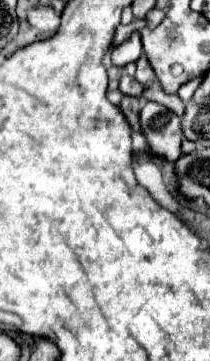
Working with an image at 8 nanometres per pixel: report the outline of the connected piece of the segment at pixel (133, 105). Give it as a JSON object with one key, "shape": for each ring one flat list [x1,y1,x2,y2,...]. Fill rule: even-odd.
{"shape":[[124,96,120,108,122,108,122,112,124,112,131,131,134,130,142,133,140,128,140,100,132,96]]}

